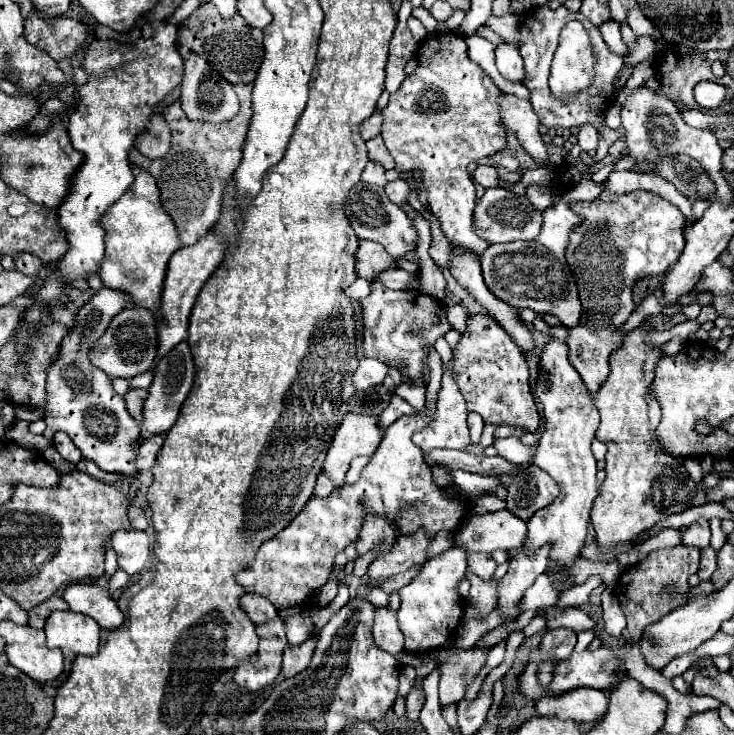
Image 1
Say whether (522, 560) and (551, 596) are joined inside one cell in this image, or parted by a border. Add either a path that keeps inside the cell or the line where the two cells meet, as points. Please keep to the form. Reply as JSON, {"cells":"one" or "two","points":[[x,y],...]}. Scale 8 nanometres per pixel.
{"cells":"two","points":[[519,613],[516,610],[517,603],[522,599],[526,590],[533,585],[537,577],[546,572]]}

